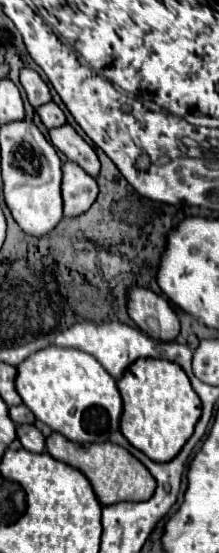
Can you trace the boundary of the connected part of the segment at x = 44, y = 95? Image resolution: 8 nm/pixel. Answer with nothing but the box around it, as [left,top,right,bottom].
[20,68,52,108]

